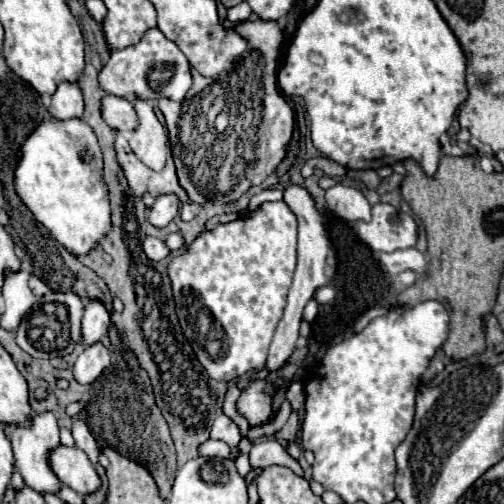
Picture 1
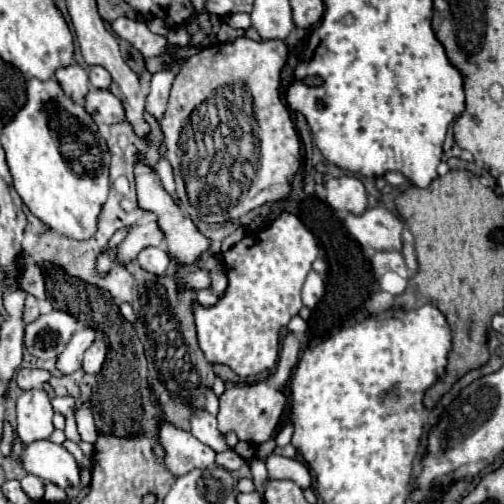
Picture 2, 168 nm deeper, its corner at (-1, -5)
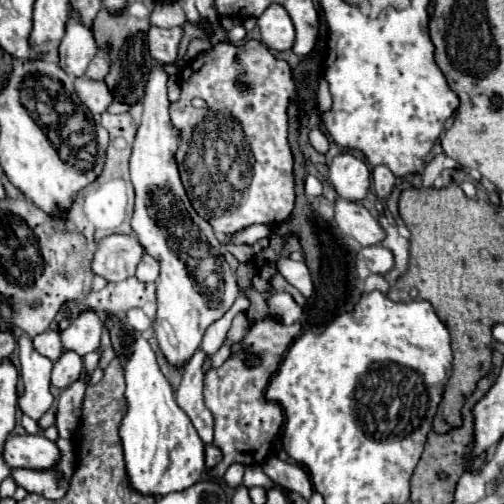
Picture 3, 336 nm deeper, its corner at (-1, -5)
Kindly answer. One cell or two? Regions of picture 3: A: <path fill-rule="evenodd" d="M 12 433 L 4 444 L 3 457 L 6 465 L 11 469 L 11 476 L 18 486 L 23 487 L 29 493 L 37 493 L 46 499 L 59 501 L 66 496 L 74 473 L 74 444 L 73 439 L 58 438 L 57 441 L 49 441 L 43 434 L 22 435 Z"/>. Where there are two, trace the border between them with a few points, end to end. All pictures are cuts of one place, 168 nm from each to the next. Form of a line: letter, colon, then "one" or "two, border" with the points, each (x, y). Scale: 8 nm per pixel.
A: two, border (55, 441), (60, 455), (57, 462), (51, 468), (46, 470), (13, 468), (11, 470)

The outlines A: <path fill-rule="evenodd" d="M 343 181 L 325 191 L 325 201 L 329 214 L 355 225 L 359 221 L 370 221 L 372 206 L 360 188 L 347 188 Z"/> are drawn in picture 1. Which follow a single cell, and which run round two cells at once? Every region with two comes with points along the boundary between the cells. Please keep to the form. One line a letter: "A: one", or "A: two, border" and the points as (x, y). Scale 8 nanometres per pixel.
A: one

